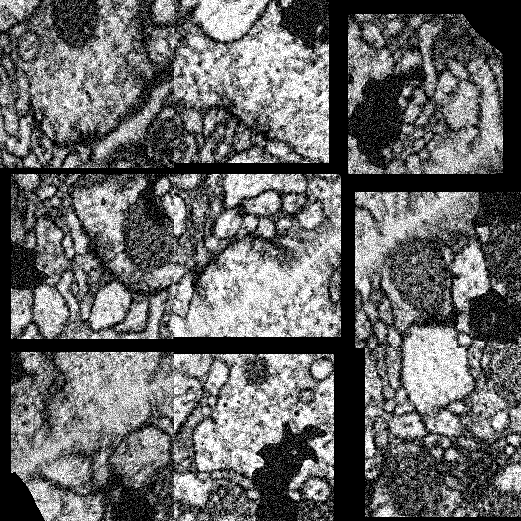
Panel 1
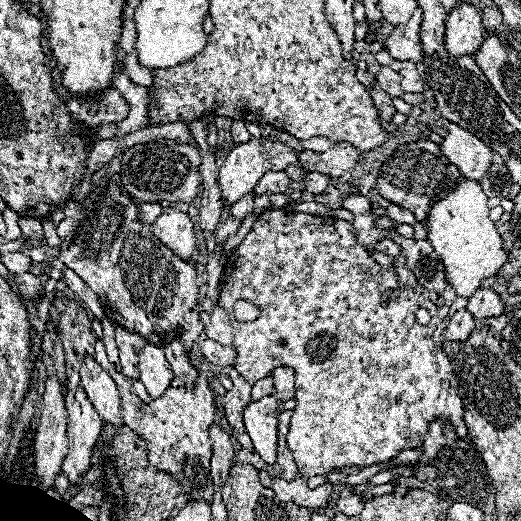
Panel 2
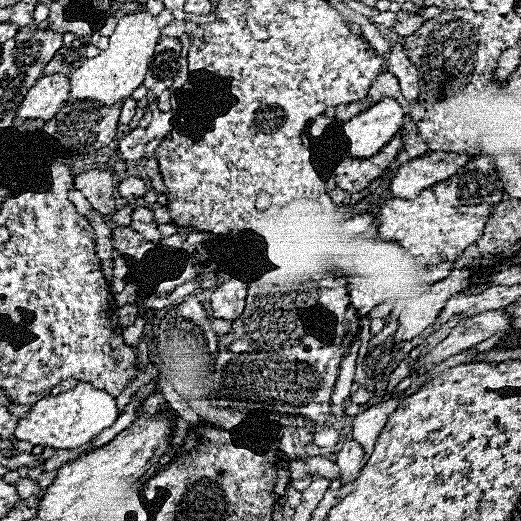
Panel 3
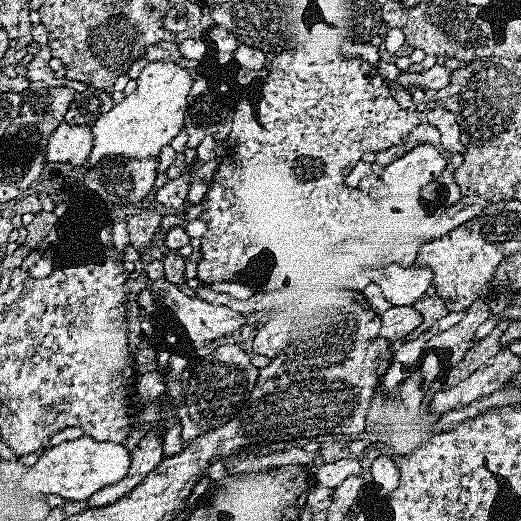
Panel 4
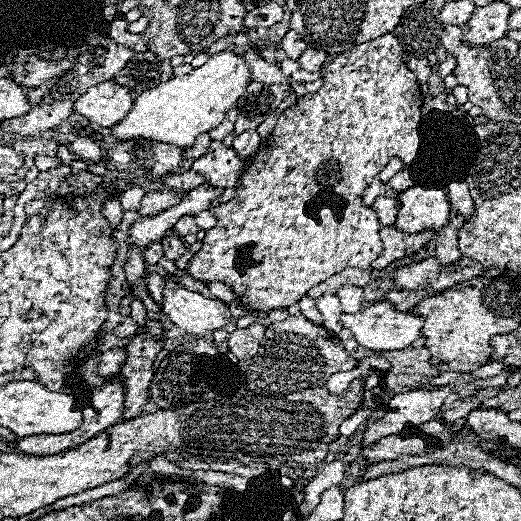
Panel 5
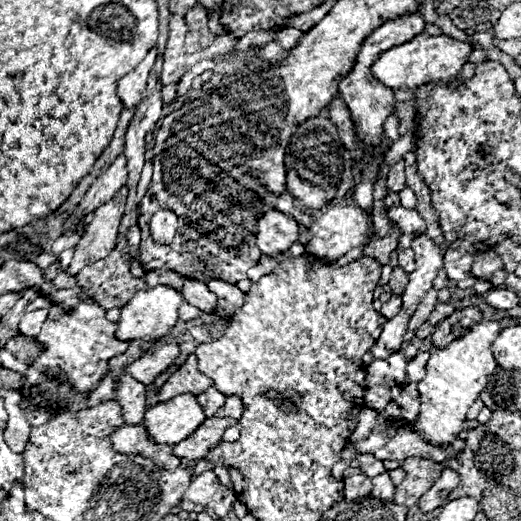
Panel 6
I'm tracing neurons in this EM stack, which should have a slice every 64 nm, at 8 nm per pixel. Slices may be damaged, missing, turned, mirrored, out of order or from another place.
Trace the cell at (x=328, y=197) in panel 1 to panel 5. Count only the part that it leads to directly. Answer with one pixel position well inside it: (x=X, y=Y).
(x=154, y=202)

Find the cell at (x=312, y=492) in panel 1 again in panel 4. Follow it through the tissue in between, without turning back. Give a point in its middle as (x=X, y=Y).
(x=369, y=51)

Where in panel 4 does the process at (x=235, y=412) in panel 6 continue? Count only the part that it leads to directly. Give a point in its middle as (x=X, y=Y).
(x=363, y=168)

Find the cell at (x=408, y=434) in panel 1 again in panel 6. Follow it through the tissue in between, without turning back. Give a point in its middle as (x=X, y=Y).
(x=356, y=485)

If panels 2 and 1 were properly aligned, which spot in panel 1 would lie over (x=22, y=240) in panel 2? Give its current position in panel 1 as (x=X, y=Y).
(x=28, y=153)

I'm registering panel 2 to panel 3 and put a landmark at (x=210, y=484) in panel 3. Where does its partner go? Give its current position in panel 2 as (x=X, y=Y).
(x=16, y=123)

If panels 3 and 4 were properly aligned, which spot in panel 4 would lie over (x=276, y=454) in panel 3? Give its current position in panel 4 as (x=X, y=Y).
(x=307, y=467)

